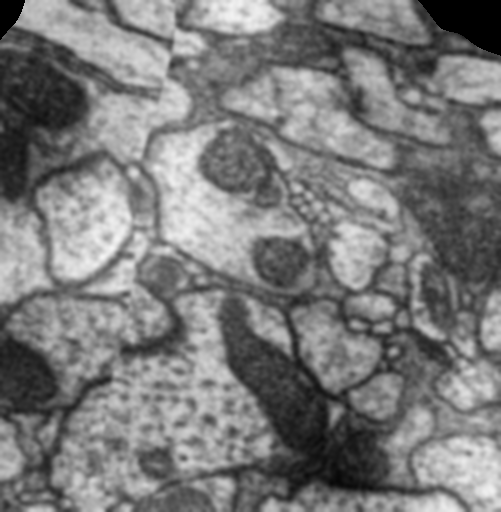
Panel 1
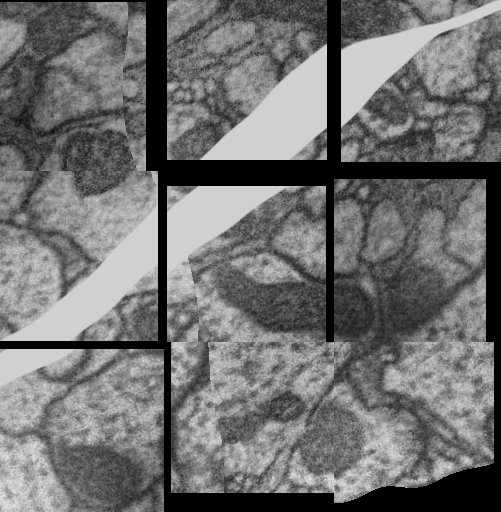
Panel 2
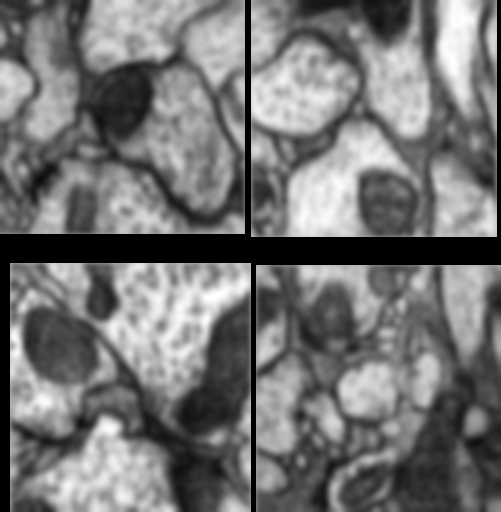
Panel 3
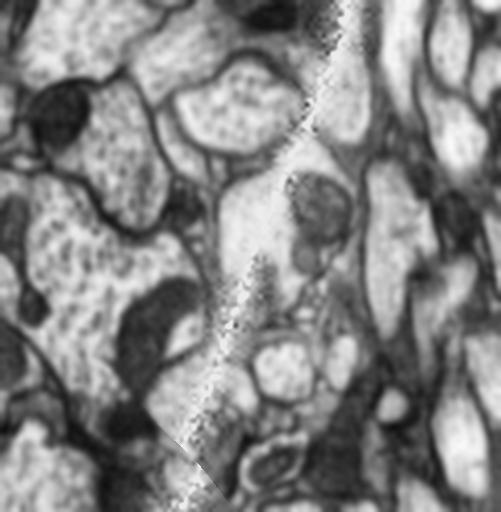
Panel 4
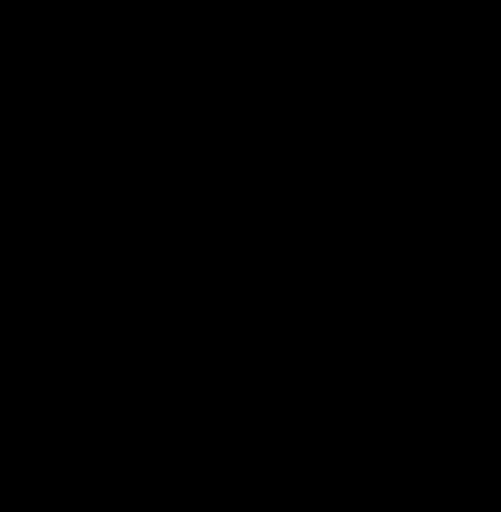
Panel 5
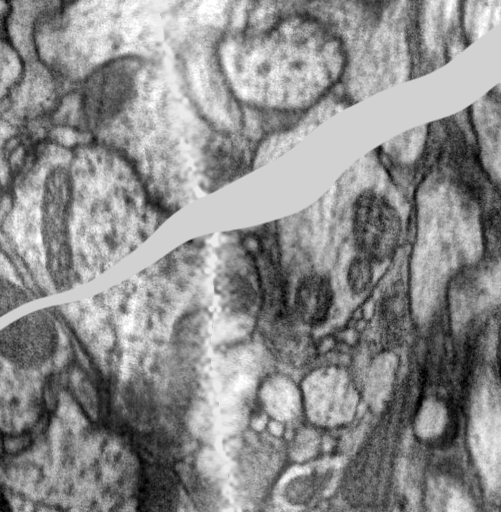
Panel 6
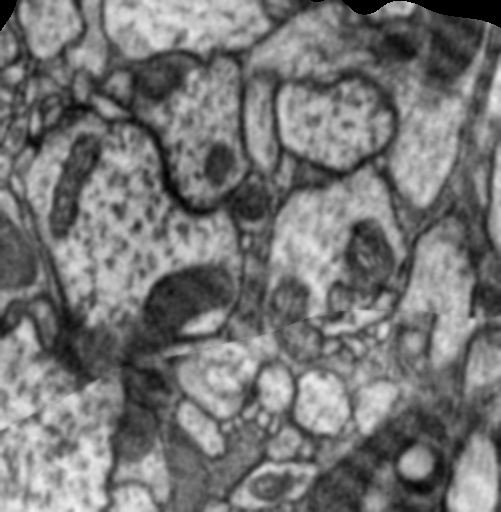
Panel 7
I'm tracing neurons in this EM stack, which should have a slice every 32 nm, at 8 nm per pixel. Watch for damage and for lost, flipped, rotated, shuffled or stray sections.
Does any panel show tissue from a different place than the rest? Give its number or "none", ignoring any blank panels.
none

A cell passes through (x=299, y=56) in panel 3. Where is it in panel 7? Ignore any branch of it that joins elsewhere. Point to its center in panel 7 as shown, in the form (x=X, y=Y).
(x=335, y=128)

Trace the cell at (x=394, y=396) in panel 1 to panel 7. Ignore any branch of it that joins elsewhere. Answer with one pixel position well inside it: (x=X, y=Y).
(x=200, y=426)

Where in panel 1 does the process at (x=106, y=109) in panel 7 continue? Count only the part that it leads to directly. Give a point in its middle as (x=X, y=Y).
(x=48, y=433)

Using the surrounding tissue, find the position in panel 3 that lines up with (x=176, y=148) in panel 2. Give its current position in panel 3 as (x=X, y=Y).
(x=337, y=296)

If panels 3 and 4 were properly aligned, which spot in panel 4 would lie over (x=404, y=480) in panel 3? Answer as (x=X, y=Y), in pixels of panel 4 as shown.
(x=317, y=460)

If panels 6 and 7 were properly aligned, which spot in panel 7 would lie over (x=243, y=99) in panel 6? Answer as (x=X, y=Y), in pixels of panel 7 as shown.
(x=285, y=148)

